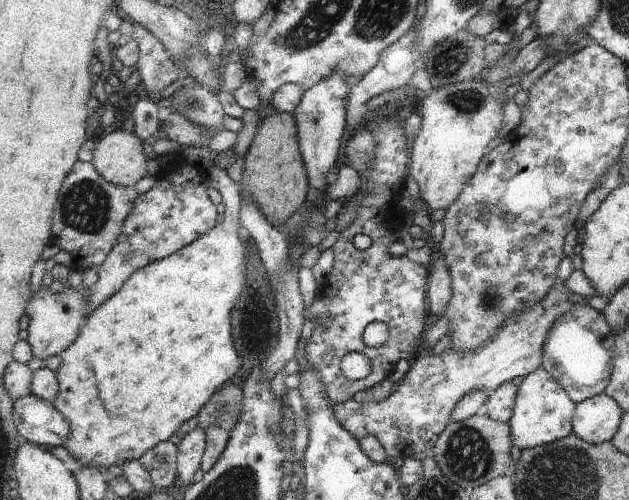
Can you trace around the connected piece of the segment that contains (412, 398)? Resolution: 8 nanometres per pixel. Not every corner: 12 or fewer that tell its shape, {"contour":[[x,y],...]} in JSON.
{"contour":[[561,282],[478,352],[417,356],[390,398],[334,403],[360,442],[434,457],[472,390],[543,367]]}

